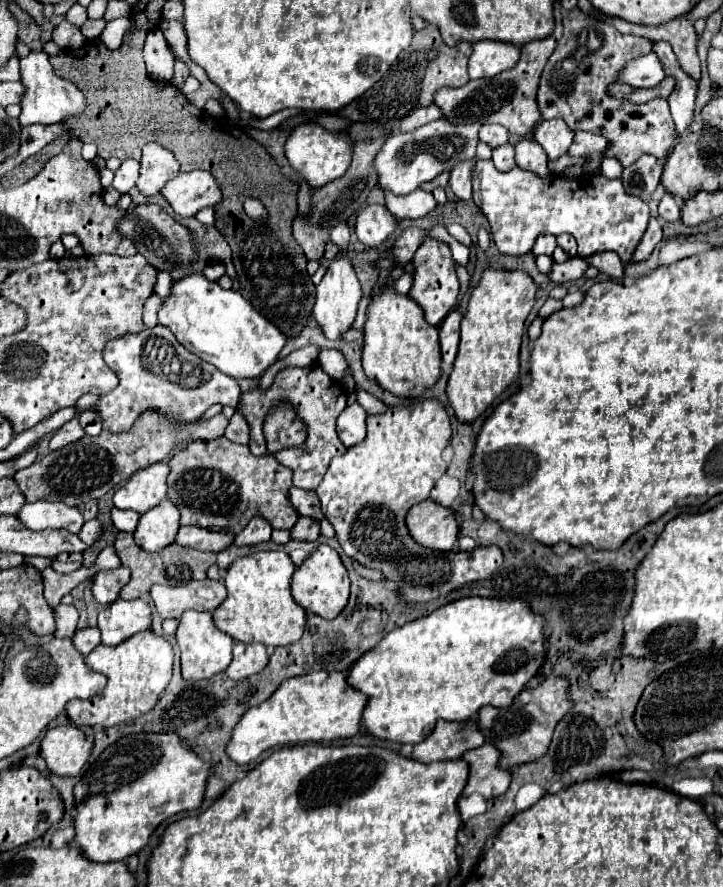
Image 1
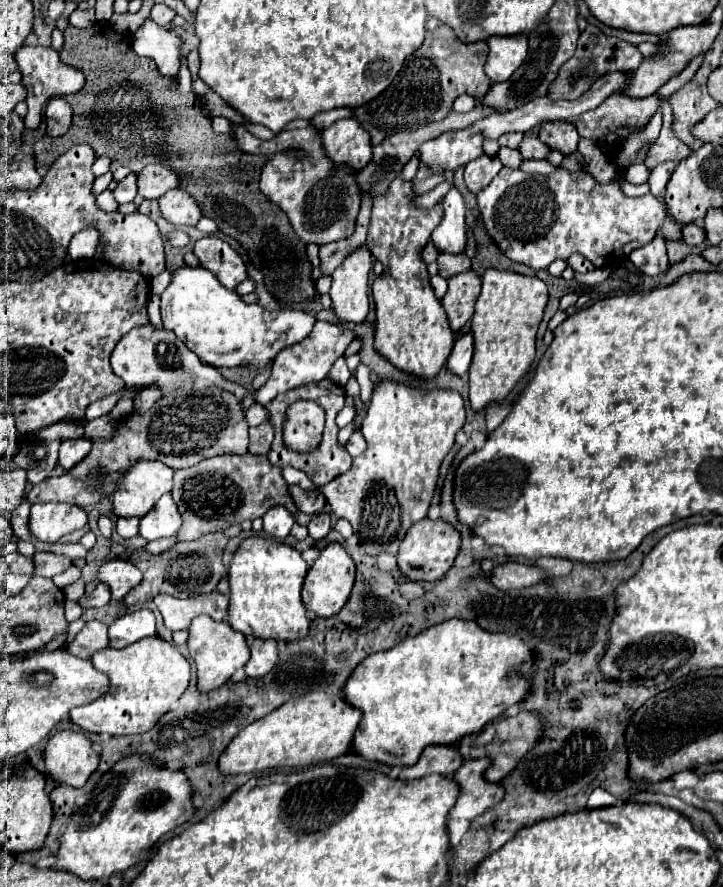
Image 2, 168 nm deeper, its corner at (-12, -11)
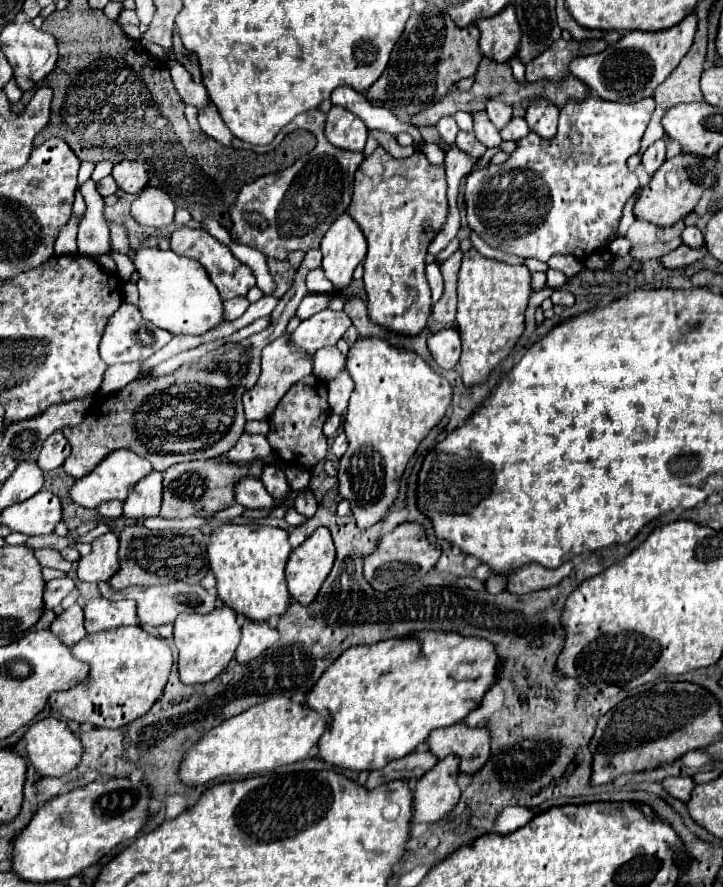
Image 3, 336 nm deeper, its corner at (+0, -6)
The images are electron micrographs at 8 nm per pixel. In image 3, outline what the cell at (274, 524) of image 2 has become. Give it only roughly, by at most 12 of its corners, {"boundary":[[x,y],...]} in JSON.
{"boundary":[[240,479],[236,503],[244,509],[274,509],[260,479]]}

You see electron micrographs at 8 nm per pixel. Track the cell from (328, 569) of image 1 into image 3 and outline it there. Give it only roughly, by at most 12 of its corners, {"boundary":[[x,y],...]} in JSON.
{"boundary":[[326,527],[286,565],[292,599],[310,605],[336,561]]}

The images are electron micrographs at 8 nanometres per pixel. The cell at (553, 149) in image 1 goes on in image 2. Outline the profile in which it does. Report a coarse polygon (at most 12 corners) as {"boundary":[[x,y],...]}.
{"boundary":[[566,120],[544,122],[538,138],[564,156],[578,148],[578,132]]}

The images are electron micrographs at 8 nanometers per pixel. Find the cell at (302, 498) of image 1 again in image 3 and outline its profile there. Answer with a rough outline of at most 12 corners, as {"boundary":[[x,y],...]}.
{"boundary":[[264,467],[262,483],[278,497],[290,493],[286,475],[274,467]]}

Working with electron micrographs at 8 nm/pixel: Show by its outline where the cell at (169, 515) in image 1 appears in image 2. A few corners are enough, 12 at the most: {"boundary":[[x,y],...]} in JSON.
{"boundary":[[162,496],[140,518],[140,536],[148,542],[172,538],[182,516],[172,496]]}

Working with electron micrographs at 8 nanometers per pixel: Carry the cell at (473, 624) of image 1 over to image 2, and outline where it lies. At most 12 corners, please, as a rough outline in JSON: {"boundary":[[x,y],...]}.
{"boundary":[[458,618],[364,658],[354,752],[412,766],[524,698],[532,650]]}

